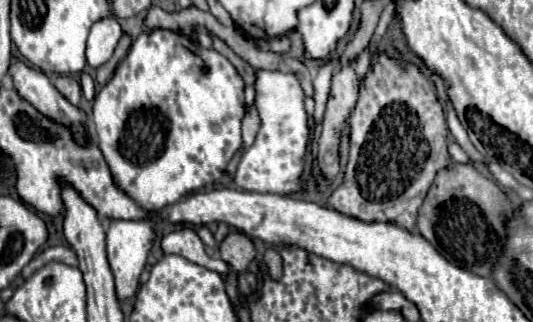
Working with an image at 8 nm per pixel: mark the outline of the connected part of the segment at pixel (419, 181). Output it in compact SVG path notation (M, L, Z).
M380 54L368 70L364 84L360 86L360 98L354 114L350 116L350 160L346 166L344 182L330 194L328 208L362 220L362 222L392 222L404 230L414 232L418 208L436 176L436 172L450 164L448 156L448 128L444 120L442 104L432 90L428 78L416 68L402 68L396 60Z

